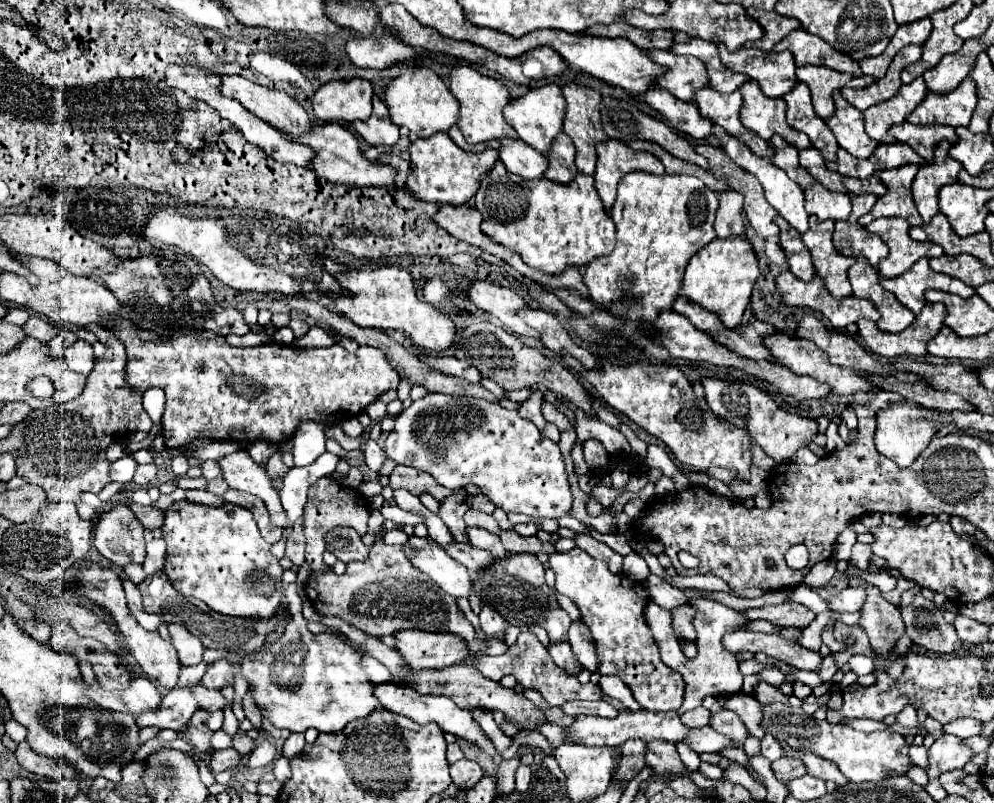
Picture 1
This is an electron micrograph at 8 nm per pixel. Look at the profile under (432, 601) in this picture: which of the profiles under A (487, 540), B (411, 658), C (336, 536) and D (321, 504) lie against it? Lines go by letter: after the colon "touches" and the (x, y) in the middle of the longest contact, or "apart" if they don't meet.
A: apart
B: touches (438, 629)
C: touches (361, 561)
D: touches (320, 571)

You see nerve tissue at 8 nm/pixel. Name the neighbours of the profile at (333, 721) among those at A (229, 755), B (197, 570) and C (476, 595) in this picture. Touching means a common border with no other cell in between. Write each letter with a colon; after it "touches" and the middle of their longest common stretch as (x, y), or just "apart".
A: apart
B: touches (283, 594)
C: apart

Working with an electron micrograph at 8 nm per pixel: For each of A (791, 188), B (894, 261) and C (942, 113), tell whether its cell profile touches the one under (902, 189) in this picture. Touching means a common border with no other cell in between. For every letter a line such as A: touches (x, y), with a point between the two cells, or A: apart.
A: apart
B: touches (890, 216)
C: apart

